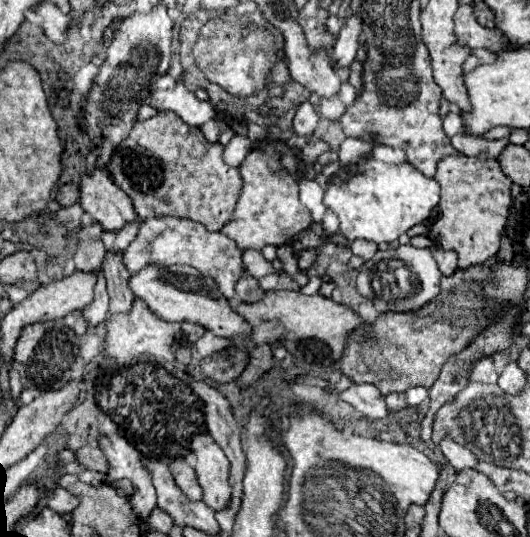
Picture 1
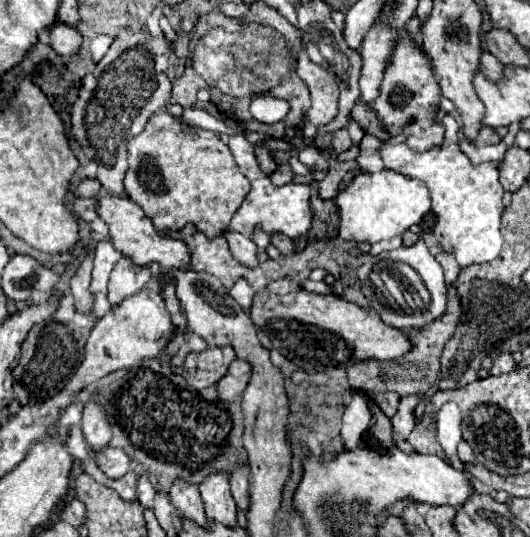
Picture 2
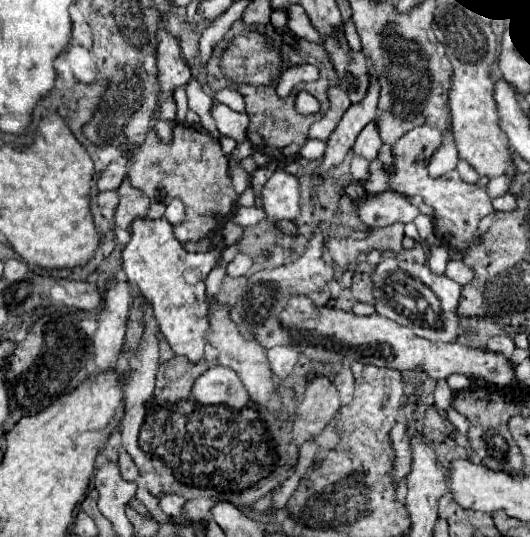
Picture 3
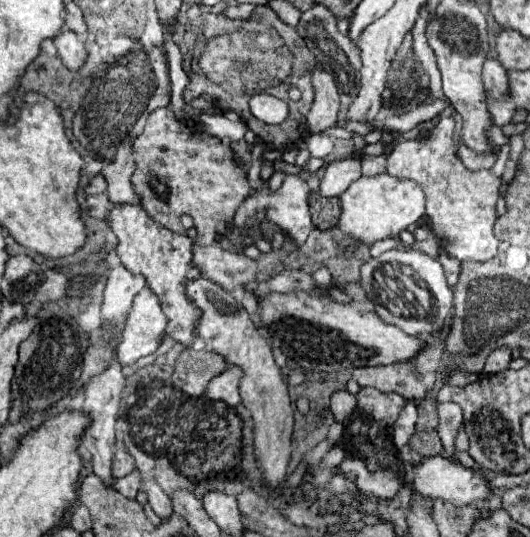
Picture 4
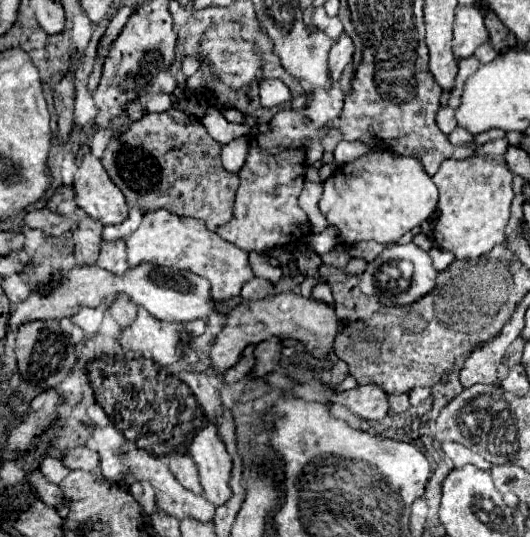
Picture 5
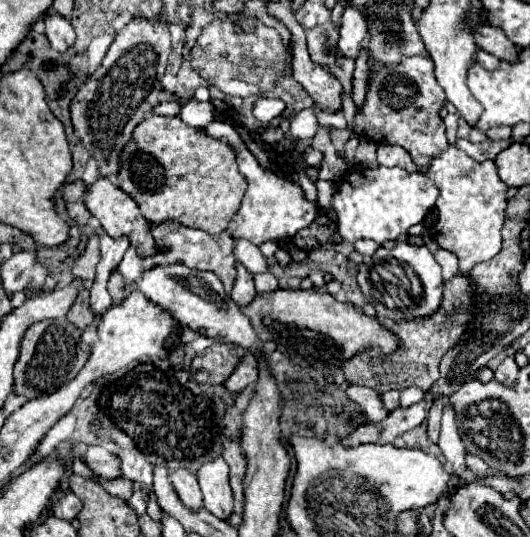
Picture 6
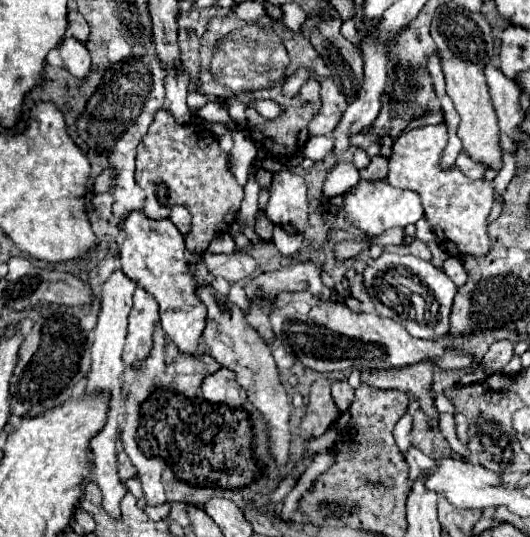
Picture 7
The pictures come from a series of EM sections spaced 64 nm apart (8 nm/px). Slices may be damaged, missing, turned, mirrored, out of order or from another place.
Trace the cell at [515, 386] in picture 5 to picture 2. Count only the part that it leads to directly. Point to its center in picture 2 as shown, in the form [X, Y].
[504, 365]

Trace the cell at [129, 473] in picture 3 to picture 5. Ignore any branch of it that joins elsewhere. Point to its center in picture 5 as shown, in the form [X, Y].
[80, 458]

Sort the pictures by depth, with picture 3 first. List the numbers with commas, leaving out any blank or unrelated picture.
3, 7, 4, 2, 6, 1, 5

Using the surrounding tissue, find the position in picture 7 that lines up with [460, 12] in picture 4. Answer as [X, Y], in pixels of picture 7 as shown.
[460, 12]

